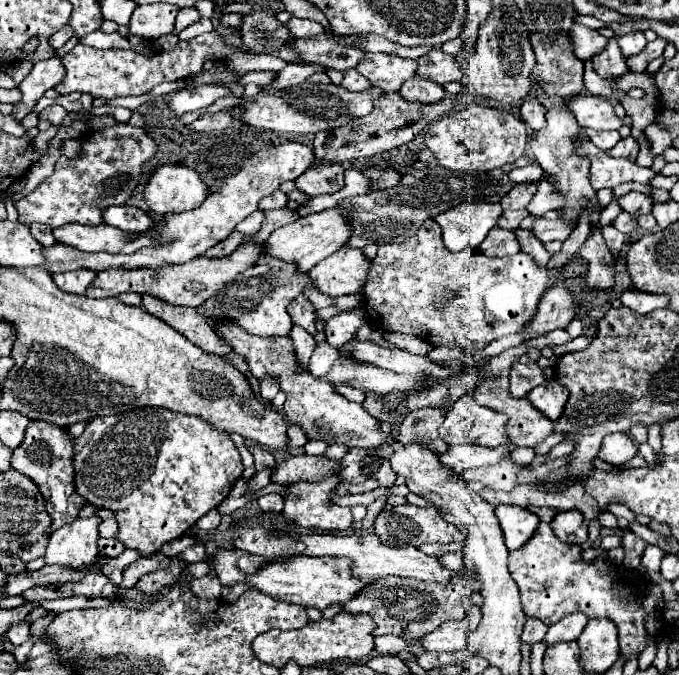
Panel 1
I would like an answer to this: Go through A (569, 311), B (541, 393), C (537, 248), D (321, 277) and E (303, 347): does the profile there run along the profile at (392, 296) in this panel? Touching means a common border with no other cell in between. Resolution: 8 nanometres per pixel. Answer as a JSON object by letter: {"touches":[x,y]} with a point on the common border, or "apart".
{"A":{"touches":[495,339]},"B":"apart","C":{"touches":[532,257]},"D":{"touches":[367,273]},"E":"apart"}

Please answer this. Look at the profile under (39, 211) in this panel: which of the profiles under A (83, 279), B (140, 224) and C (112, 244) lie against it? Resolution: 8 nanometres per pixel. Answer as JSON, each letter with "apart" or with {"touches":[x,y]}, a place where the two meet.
{"A":"apart","B":{"touches":[109,207]},"C":{"touches":[77,222]}}

